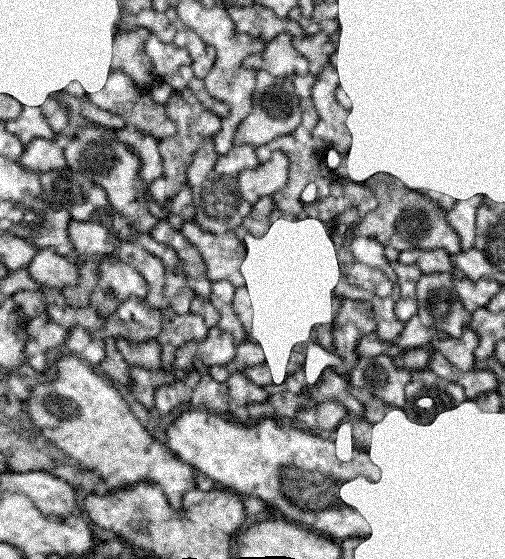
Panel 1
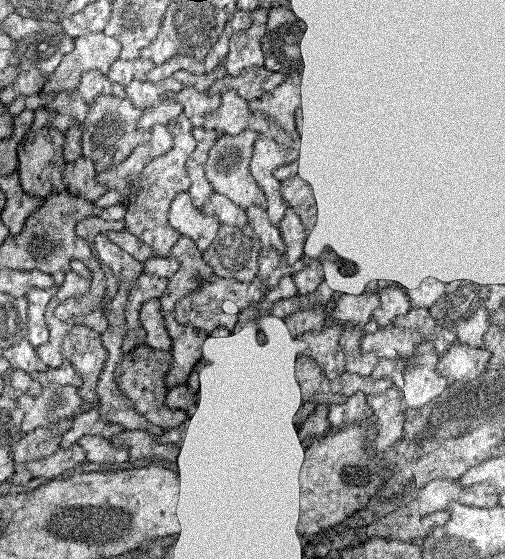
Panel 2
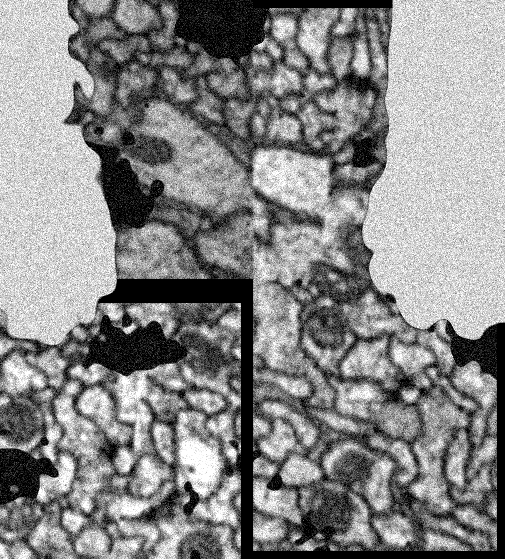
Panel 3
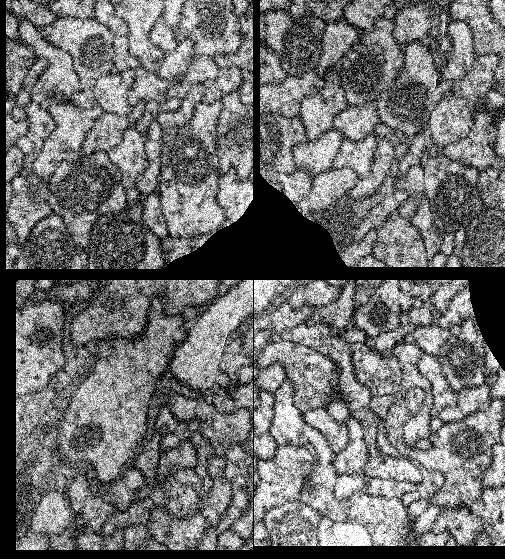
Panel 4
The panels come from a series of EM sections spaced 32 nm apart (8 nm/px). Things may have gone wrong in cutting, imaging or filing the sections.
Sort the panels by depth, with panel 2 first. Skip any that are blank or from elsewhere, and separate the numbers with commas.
2, 4, 1, 3

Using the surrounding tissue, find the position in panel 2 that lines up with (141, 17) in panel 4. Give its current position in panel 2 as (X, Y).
(169, 168)

